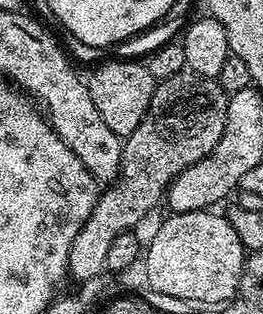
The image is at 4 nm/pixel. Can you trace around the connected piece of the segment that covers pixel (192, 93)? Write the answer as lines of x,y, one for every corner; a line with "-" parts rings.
191,72
180,73
179,75
171,75
171,79
166,81
158,81
155,91
151,97
151,103
147,107
147,115
143,115
143,123
139,123
139,127
135,127
135,131
131,131
131,135
124,138
123,144
121,146
121,175
120,178
112,182
109,189
100,194
95,203
95,207
91,211
91,215
87,219
87,223
83,225
79,231
79,235
75,237
75,243
71,245
71,255
69,256
69,272
68,276
70,278
74,277
77,283
83,281
90,281
96,277
101,277
102,274
106,272
105,264
107,263
107,255
111,251
111,247
115,243
115,238
121,233
128,233
130,231
136,230
137,224
156,207
157,204
164,202
166,200
167,194
169,192
169,184
171,184
174,179
180,175
183,171
187,171
187,167
191,167
195,163
199,163
199,159
203,159
207,155
211,155
211,151
215,147
215,143
219,143
219,139
223,139
223,131
227,127
227,107
229,106
230,94
223,91
223,87
219,84
216,79
211,77
198,77
197,74

